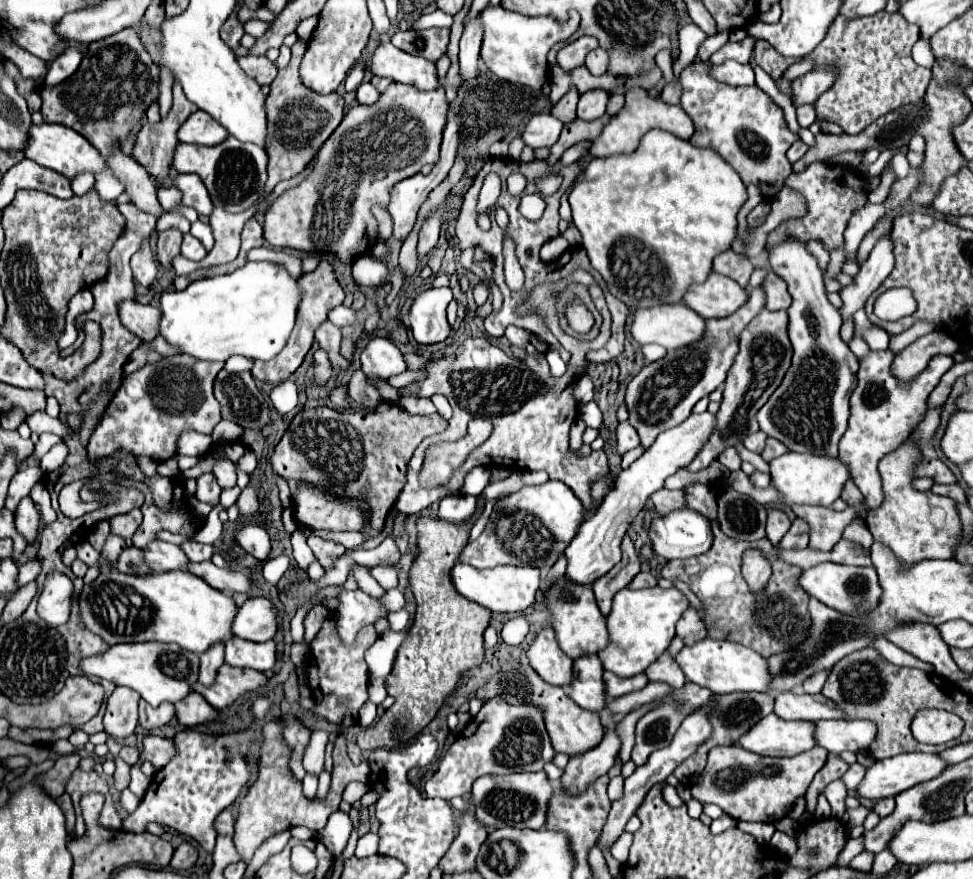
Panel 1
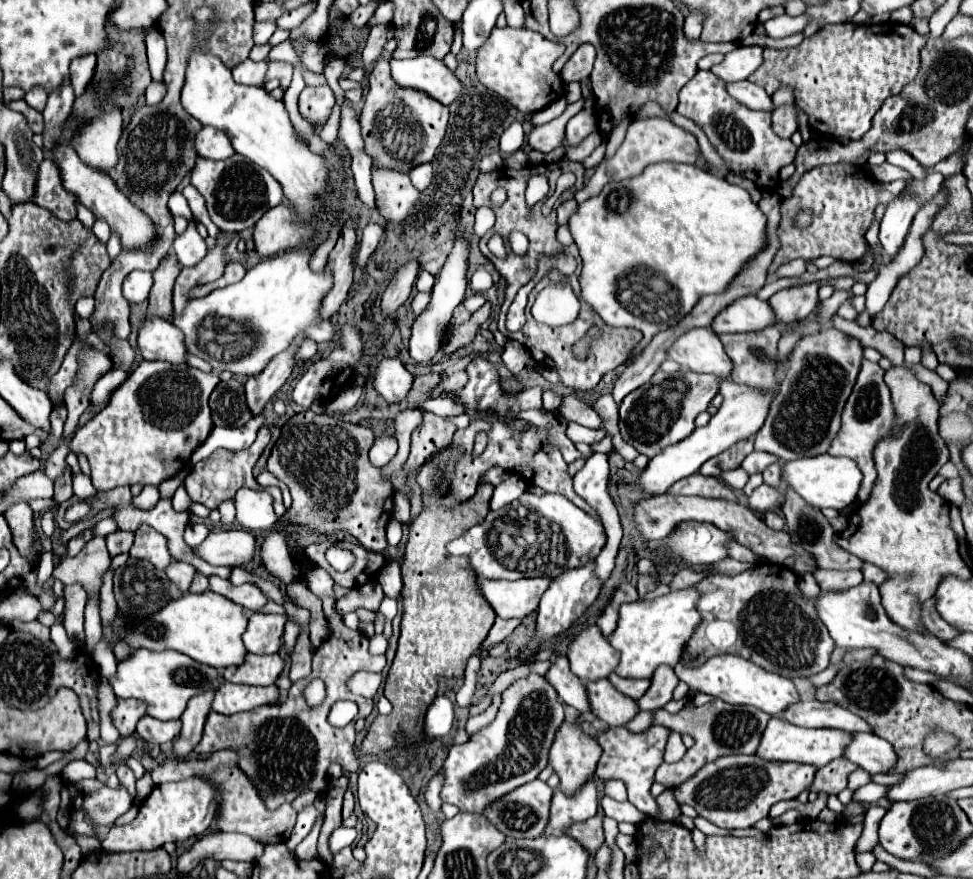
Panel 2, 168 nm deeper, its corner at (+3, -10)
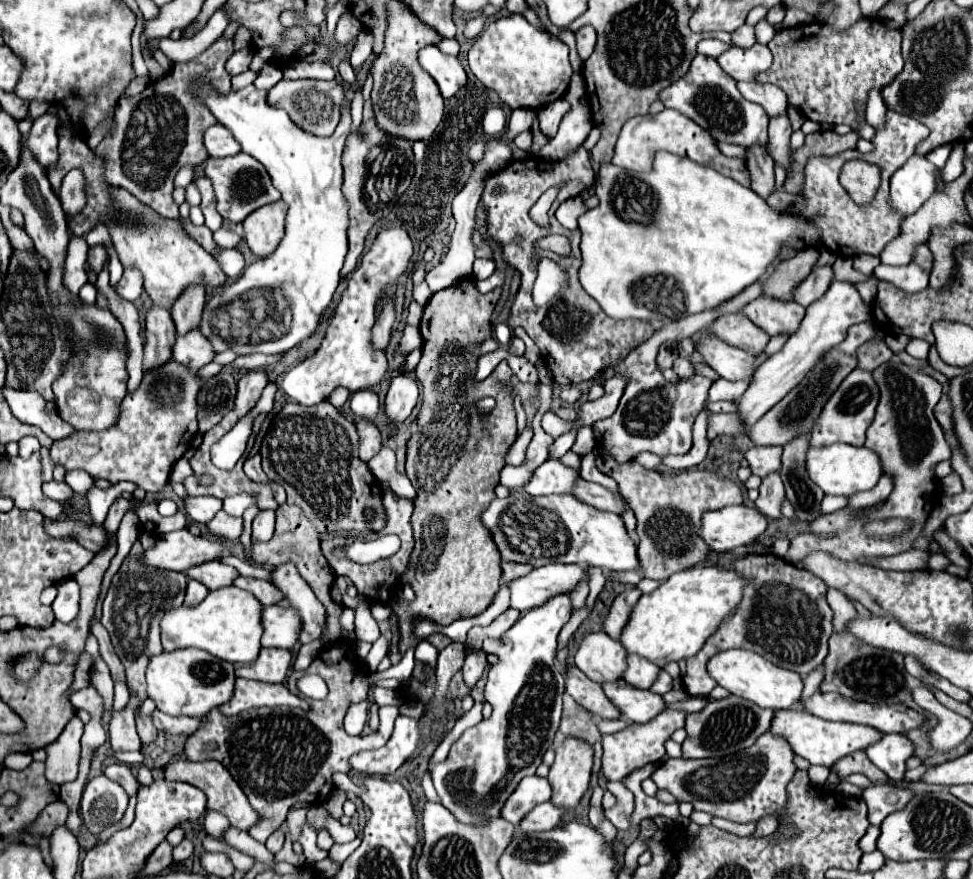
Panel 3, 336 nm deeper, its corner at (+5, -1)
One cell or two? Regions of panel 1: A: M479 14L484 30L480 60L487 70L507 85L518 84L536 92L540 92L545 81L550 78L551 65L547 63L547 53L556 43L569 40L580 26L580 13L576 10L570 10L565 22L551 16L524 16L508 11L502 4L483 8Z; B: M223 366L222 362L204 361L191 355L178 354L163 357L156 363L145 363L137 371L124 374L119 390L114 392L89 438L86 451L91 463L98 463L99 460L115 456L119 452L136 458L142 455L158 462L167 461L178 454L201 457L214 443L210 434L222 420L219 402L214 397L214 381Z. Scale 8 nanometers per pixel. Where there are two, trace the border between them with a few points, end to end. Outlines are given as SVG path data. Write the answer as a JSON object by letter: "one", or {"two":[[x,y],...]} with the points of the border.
{"A":"one","B":{"two":[[209,434],[186,429],[176,440],[177,454]]}}

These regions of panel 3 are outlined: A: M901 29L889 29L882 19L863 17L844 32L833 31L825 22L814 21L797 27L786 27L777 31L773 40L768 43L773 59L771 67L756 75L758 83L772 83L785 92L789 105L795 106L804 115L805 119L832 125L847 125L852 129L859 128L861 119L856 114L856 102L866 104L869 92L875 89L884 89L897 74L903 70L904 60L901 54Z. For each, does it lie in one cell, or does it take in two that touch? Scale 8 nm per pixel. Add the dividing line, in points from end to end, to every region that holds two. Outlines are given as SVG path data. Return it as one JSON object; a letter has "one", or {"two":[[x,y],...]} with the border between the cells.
{"A":"one"}

